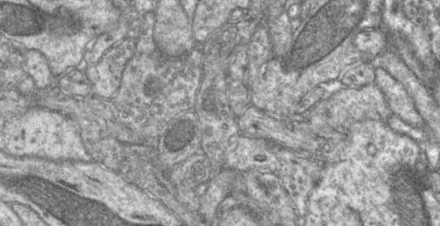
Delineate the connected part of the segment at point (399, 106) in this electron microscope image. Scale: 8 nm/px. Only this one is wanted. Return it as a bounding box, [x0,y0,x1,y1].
[375,69,424,126]

